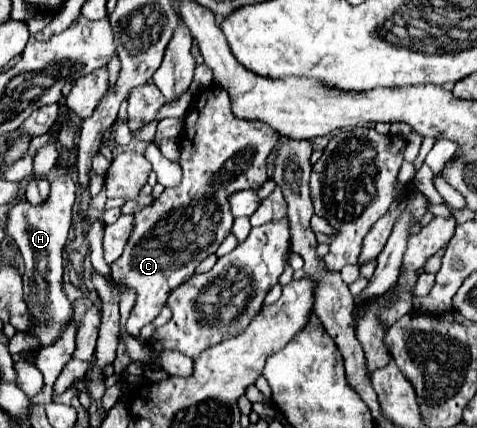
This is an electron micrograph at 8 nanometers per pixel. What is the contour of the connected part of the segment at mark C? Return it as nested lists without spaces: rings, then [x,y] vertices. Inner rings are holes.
[[[209,86],[195,94],[179,134],[179,166],[183,178],[179,186],[165,188],[151,206],[135,212],[125,250],[111,264],[113,280],[137,290],[137,304],[125,322],[127,336],[139,338],[141,328],[157,318],[169,294],[189,280],[197,264],[209,254],[215,254],[231,234],[235,216],[229,208],[229,196],[245,188],[261,188],[267,180],[267,156],[277,142],[279,134],[263,122],[233,118],[229,96],[221,86]]]

